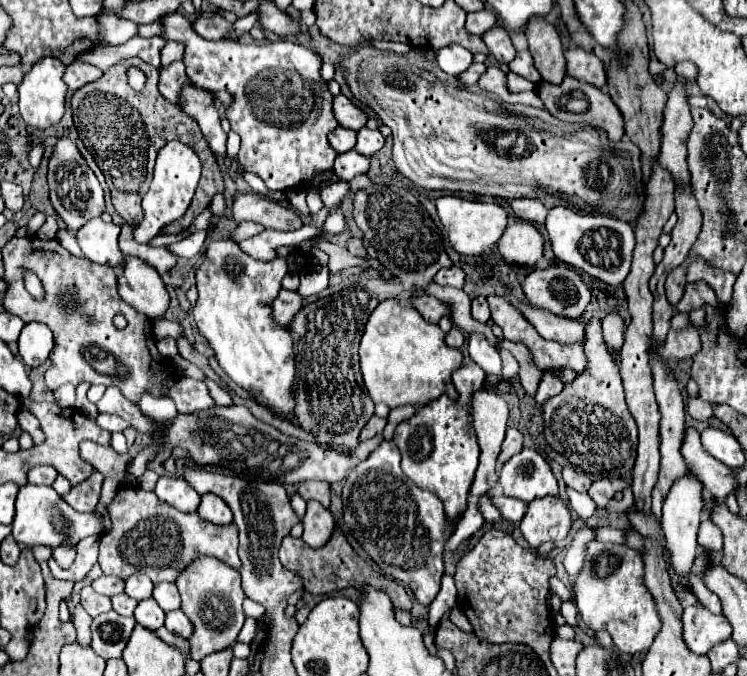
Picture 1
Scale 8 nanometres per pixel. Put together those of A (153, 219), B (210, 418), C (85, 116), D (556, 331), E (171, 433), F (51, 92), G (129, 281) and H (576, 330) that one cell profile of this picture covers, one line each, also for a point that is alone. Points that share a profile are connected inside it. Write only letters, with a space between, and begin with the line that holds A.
A
B E
C
D H
F
G

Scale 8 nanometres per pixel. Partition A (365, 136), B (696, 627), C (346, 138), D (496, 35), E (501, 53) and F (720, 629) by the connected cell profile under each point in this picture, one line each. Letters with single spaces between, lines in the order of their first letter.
A
B F
C
D E

